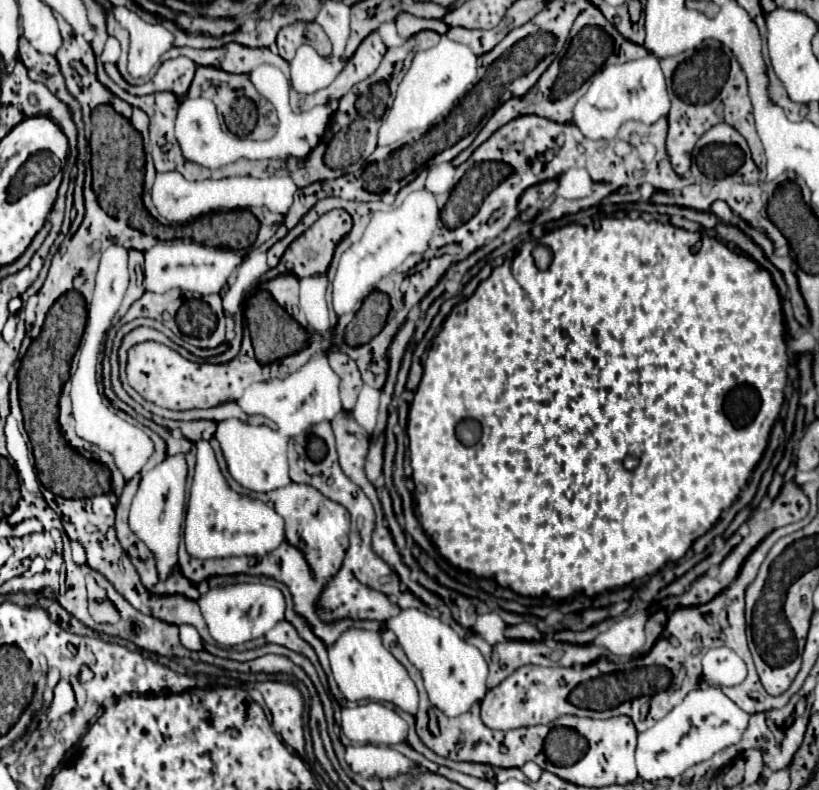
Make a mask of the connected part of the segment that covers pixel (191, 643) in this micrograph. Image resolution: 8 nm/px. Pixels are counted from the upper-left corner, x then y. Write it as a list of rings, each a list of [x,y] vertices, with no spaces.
[[[190,624],[180,626],[180,640],[188,650],[202,650],[202,638]]]

